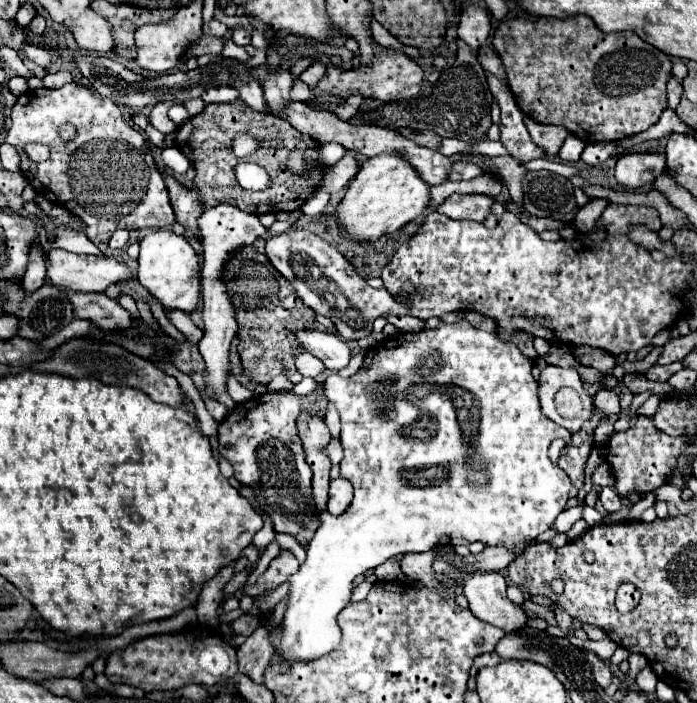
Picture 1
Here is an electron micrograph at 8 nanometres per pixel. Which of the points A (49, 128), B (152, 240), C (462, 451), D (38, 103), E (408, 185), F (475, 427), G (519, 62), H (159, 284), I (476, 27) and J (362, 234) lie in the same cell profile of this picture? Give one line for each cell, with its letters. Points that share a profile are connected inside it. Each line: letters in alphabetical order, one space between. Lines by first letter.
A D
B H
C F
E J
G
I

